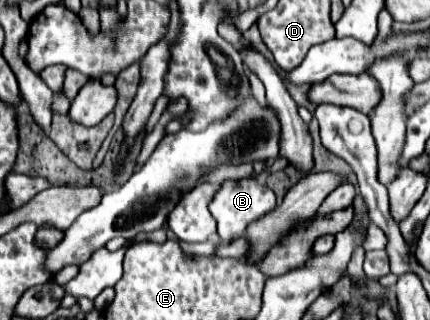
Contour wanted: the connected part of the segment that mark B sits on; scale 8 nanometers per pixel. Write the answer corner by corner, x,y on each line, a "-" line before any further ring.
245,177
239,181
223,181
219,191
213,195
209,203
209,211
217,221
217,233
221,243
231,243
237,237
243,237
247,225
263,217
271,209
275,209
275,193
267,185
261,185
255,177

